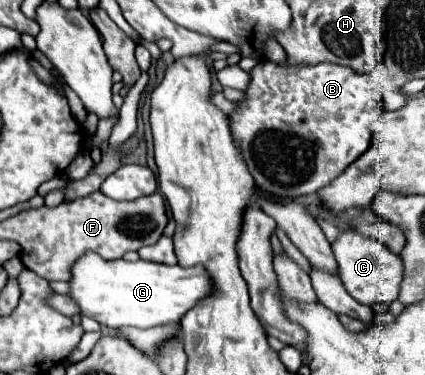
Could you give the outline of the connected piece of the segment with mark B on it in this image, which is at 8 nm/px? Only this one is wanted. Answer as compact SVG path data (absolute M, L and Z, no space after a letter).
M262 61L250 71L250 85L244 99L234 103L228 125L256 187L278 199L292 199L316 193L362 155L372 145L372 137L384 133L386 123L382 122L382 113L384 117L386 111L382 97L368 85L368 75L360 75L350 67L334 63L284 65Z

